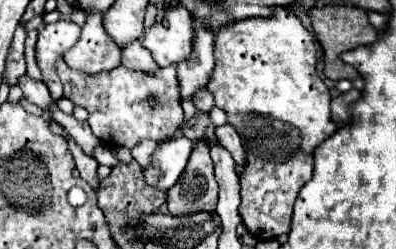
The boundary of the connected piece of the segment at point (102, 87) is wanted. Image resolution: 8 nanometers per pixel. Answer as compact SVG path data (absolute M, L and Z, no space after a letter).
M60 59L58 75L64 83L64 97L90 113L88 123L92 133L102 141L104 137L110 137L112 147L134 149L142 141L142 137L150 137L158 143L168 141L176 135L184 121L174 65L158 69L154 75L132 71L126 67L118 67L98 75L84 75L70 69Z

